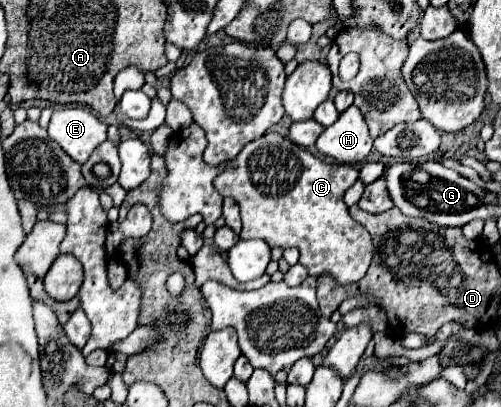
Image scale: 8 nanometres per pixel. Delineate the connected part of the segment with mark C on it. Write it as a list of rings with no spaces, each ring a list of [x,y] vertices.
[[[265,133],[261,139],[247,143],[243,151],[229,161],[225,171],[221,171],[213,185],[219,193],[233,197],[241,207],[243,219],[243,239],[263,239],[269,247],[297,247],[301,257],[299,263],[307,267],[309,275],[319,277],[329,273],[337,283],[357,283],[365,277],[373,259],[373,239],[365,227],[351,219],[347,205],[343,201],[345,191],[357,181],[359,173],[353,165],[329,165],[307,149],[291,143],[279,133]]]

